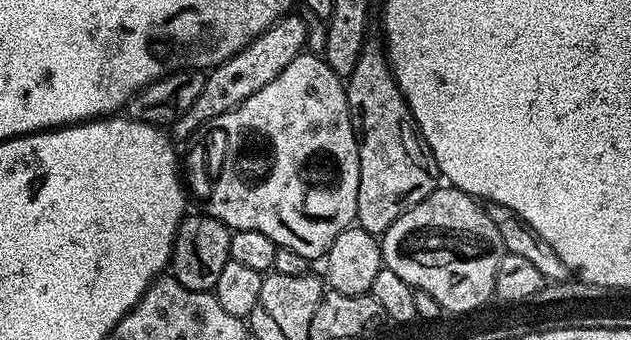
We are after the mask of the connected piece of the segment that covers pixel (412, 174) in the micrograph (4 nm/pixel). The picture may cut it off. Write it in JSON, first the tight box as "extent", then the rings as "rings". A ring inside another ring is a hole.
{"extent":[346,52,429,235],"rings":[[[361,52],[352,76],[346,81],[348,110],[352,113],[360,143],[356,221],[367,233],[383,235],[403,213],[428,196],[429,162],[416,158],[416,152],[422,149],[422,138],[389,62],[383,56],[368,52]]]}

